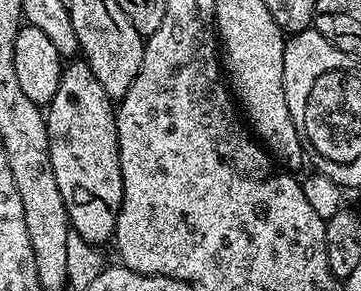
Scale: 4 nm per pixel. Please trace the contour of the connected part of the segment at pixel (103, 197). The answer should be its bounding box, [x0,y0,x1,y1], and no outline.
[45,63,122,247]

